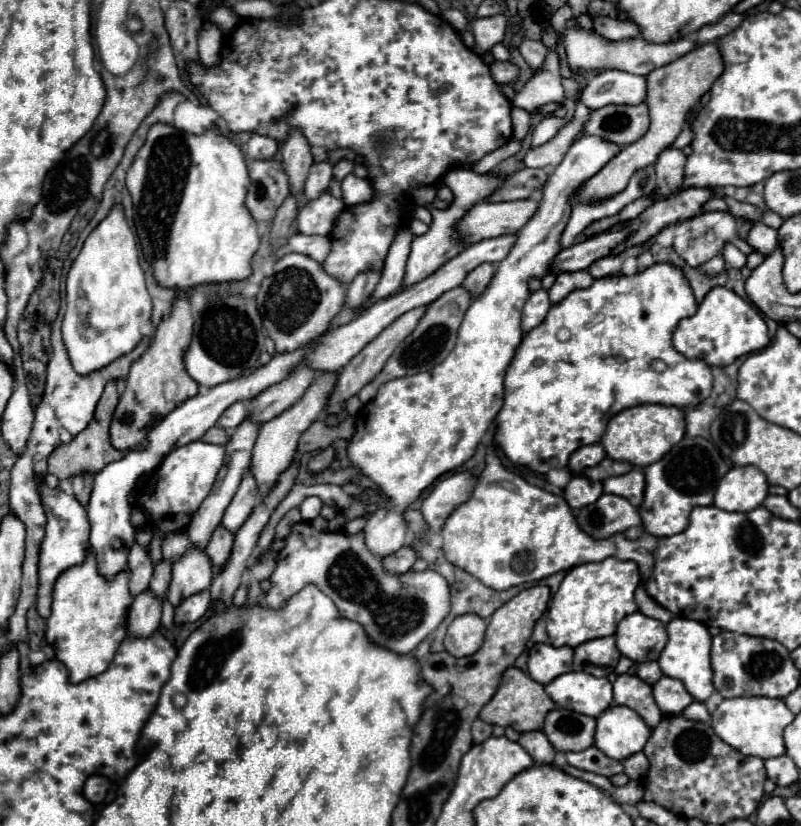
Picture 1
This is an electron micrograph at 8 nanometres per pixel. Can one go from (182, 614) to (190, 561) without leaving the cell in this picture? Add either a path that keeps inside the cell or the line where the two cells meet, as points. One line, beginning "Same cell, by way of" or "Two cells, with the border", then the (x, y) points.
Two cells, with the border (175, 607), (179, 606), (181, 600), (184, 600), (189, 596), (193, 596), (193, 594), (197, 594), (197, 592), (202, 592), (203, 590), (209, 589)

